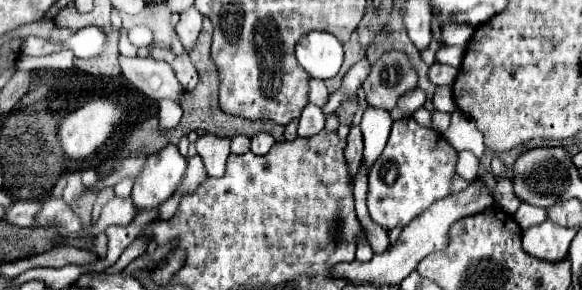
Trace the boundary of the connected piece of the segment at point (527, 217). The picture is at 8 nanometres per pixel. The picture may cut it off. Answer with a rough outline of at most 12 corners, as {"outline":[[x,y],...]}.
{"outline":[[521,204],[513,218],[525,230],[547,220],[547,208]]}

